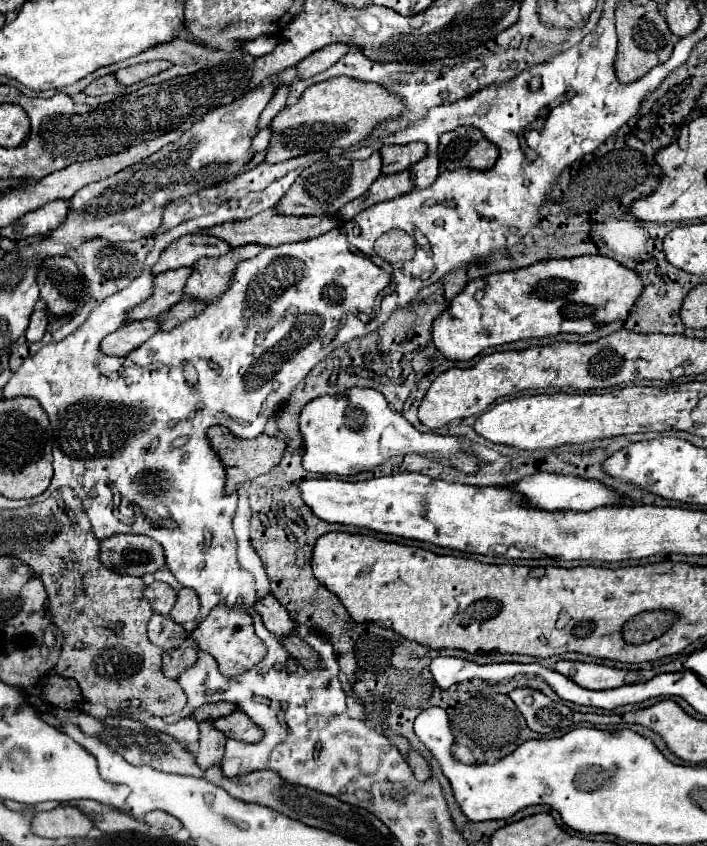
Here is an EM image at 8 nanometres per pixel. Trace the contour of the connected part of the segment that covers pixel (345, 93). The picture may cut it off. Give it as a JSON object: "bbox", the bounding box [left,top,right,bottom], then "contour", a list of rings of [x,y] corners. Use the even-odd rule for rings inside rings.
{"bbox":[266,76,404,164],"contour":[[[348,76],[330,78],[304,90],[298,102],[286,106],[270,122],[272,138],[266,148],[266,164],[284,162],[308,152],[328,150],[332,146],[350,148],[370,138],[374,126],[386,118],[398,116],[404,104],[396,94],[388,94],[380,84],[360,82]]]}

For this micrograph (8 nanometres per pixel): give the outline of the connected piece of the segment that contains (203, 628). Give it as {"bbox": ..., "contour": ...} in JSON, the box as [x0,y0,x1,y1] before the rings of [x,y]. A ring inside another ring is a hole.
{"bbox":[192,604,266,674],"contour":[[[218,604],[212,608],[208,618],[204,618],[198,628],[192,632],[192,638],[198,642],[198,646],[212,654],[224,674],[240,674],[242,670],[250,670],[266,656],[266,646],[260,642],[260,638],[254,634],[252,618],[246,610],[240,608],[226,608],[224,604]]]}

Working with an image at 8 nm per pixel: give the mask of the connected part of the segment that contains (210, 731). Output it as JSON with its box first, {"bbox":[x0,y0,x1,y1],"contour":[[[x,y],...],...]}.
{"bbox":[196,720,226,770],"contour":[[[206,720],[200,724],[200,748],[196,754],[196,764],[202,770],[208,770],[210,766],[216,766],[222,762],[224,756],[224,744],[226,736],[220,734],[212,724]]]}

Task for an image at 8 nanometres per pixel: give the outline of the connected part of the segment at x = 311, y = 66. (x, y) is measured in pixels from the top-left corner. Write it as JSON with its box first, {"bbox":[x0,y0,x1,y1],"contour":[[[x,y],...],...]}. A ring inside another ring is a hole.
{"bbox":[298,44,350,78],"contour":[[[330,44],[330,46],[324,46],[320,50],[316,50],[314,54],[310,54],[308,58],[304,58],[300,64],[298,64],[298,72],[302,78],[312,78],[320,72],[324,72],[326,68],[330,68],[334,62],[338,62],[344,54],[348,54],[350,46],[348,44]]]}

